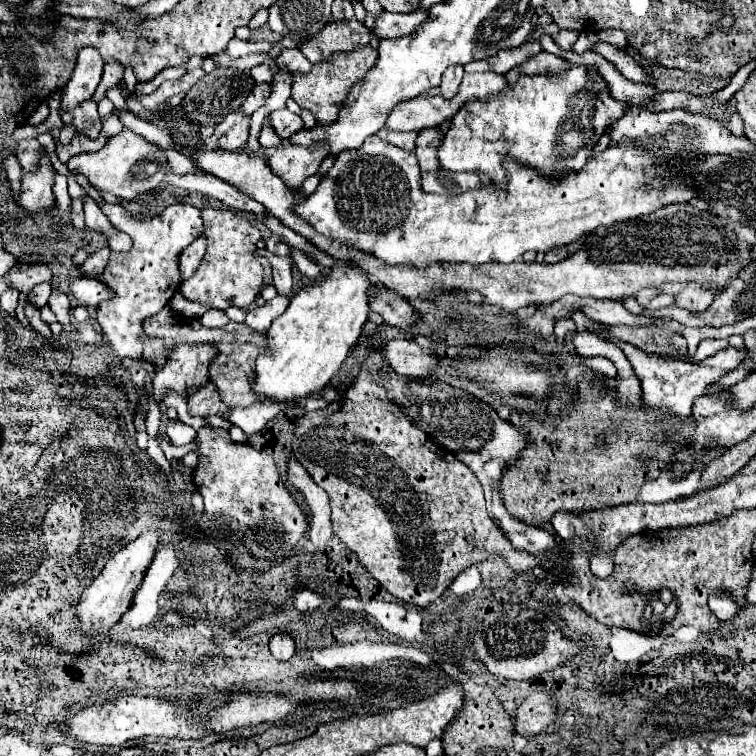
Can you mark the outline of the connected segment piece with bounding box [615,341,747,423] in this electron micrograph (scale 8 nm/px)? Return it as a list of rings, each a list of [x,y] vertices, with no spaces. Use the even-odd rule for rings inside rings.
[[[615,341],[627,355],[627,359],[631,361],[639,381],[641,381],[641,389],[643,389],[643,401],[647,407],[659,407],[665,409],[667,415],[677,417],[679,423],[683,423],[689,415],[691,415],[691,407],[695,397],[705,393],[705,387],[713,381],[717,381],[719,377],[723,377],[725,373],[733,371],[737,365],[741,365],[741,361],[745,359],[747,351],[737,351],[733,347],[727,347],[727,351],[721,351],[713,357],[707,357],[705,361],[693,363],[693,361],[671,361],[671,359],[659,359],[657,355],[647,355],[641,349],[629,345],[629,343],[621,343]]]

